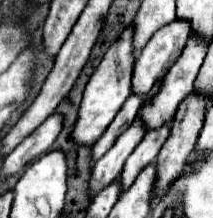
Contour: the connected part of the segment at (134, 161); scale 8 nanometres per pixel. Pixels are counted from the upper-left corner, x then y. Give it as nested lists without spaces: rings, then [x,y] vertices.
[[[167,125],[147,133],[147,137],[143,137],[143,141],[135,147],[135,151],[125,161],[125,167],[123,167],[123,173],[121,173],[121,191],[127,191],[133,185],[139,171],[143,171],[147,165],[155,163],[155,157],[159,155],[159,149],[163,147],[167,137],[169,137]]]

